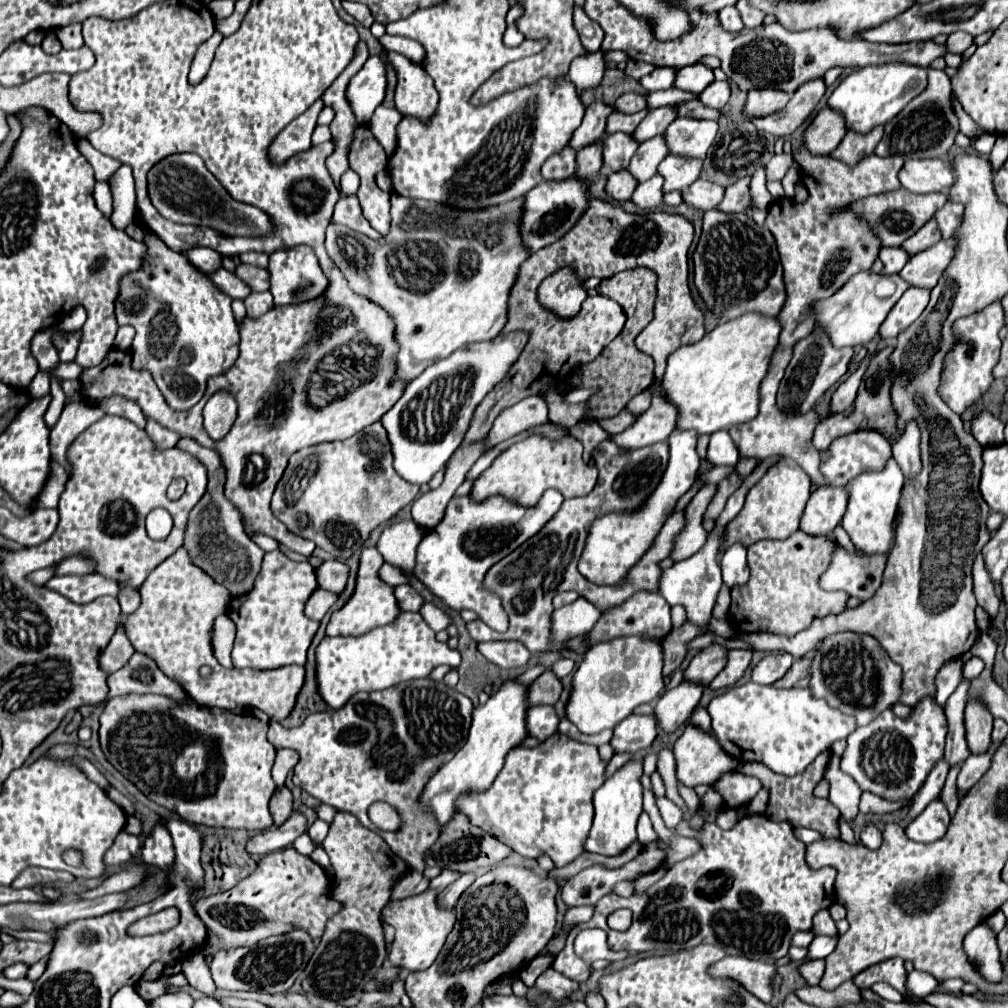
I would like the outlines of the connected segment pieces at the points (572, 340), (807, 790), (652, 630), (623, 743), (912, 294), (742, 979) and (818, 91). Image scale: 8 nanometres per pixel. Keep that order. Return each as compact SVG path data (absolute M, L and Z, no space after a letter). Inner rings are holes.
M600 198L590 200L588 212L578 220L578 224L562 236L558 242L534 252L520 268L520 276L516 280L516 286L512 288L510 302L508 302L508 324L504 326L502 332L512 332L512 330L526 330L530 334L530 340L520 354L518 362L512 366L510 374L506 380L502 380L486 398L484 402L476 408L470 430L466 432L466 438L462 446L482 440L488 430L492 428L496 416L504 410L510 408L512 404L520 402L524 396L534 396L540 394L548 406L548 418L550 422L558 422L566 428L576 426L582 422L588 414L588 402L582 404L568 404L564 398L570 392L568 388L568 376L582 364L592 362L604 346L608 346L624 328L626 316L614 300L606 296L590 296L584 300L582 310L574 318L558 318L552 310L542 306L536 298L536 290L540 282L564 268L570 266L576 270L578 276L602 276L608 278L610 274L628 270L628 268L652 268L658 274L658 296L656 296L656 306L654 306L654 320L644 328L635 339L635 346L648 354L654 360L655 377L663 379L668 356L684 346L698 342L704 336L704 314L698 308L698 304L692 298L690 286L688 286L688 248L694 238L694 226L680 214L670 214L670 212L648 212L648 214L630 214L618 204L604 202ZM545 358L557 358L560 366L552 362L552 366L547 366Z
M822 752L802 774L796 774L796 776L780 776L762 764L742 764L740 772L756 776L762 780L762 786L770 792L768 810L770 810L770 818L774 822L792 822L792 826L804 826L804 828L816 830L825 838L839 839L838 820L840 820L840 812L836 806L832 806L828 802L828 798L814 798L814 794L812 794L814 786L822 780L822 774L824 774L828 760L830 760L830 752Z
M638 592L622 606L604 612L600 616L600 620L596 622L596 626L592 628L592 632L588 632L588 640L590 640L590 644L596 644L596 642L606 642L606 640L618 638L618 636L630 636L630 634L648 634L652 638L664 638L670 632L670 628L672 628L672 624L670 624L668 602L664 602L664 598L660 598L658 592L656 594Z
M630 714L614 728L614 738L610 740L610 744L616 752L640 752L648 748L656 736L658 736L658 724L654 714Z
M910 288L904 292L904 296L896 302L896 306L890 310L888 318L880 326L880 336L888 342L894 342L898 332L908 328L928 306L930 290L926 288Z
M726 956L710 968L710 974L718 978L734 978L766 1004L772 1000L776 964L750 960L744 956Z
M822 78L810 80L792 94L790 102L782 110L764 118L750 118L750 122L754 122L754 126L762 132L770 132L774 136L790 136L816 108L824 96L824 90L826 86Z

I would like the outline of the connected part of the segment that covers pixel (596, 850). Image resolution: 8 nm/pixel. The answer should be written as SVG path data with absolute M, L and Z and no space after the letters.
M632 760L624 768L620 768L612 778L600 786L594 794L594 824L592 830L584 842L584 850L592 854L602 854L602 856L618 856L622 854L634 840L636 840L636 820L642 812L642 760Z

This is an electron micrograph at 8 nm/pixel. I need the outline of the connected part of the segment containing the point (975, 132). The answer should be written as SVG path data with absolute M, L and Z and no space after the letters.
M954 98L954 108L956 108L956 114L958 114L958 118L960 118L960 132L962 134L966 134L968 138L978 138L978 136L982 136L984 132L980 130L980 126L976 126L976 122L974 120L970 120L968 116L966 116L966 112L964 112L964 108L958 104L958 100Z

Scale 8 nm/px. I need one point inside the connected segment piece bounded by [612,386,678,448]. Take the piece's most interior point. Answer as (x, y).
(659, 421)

